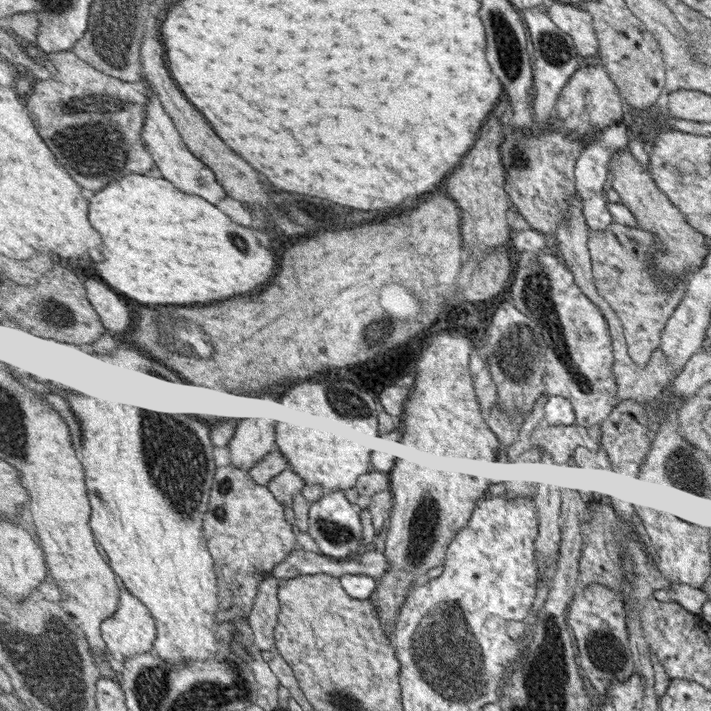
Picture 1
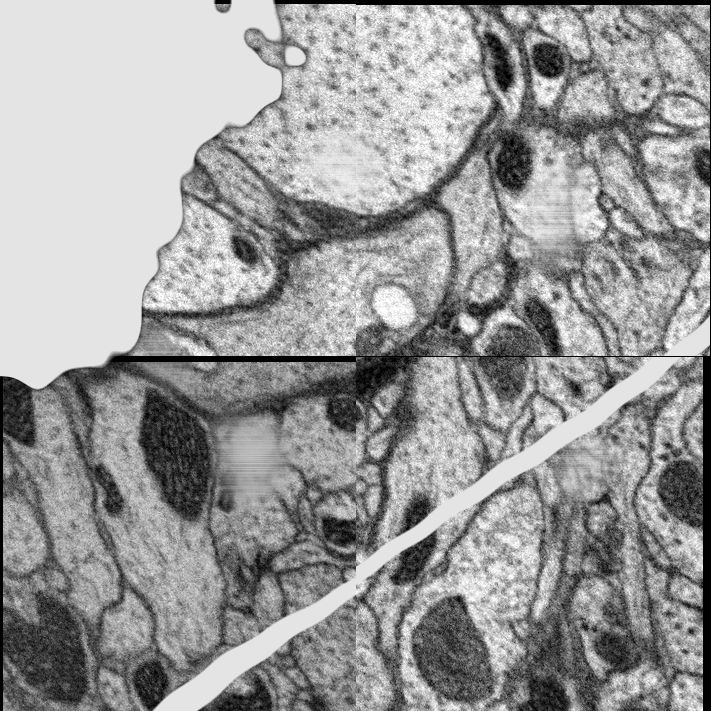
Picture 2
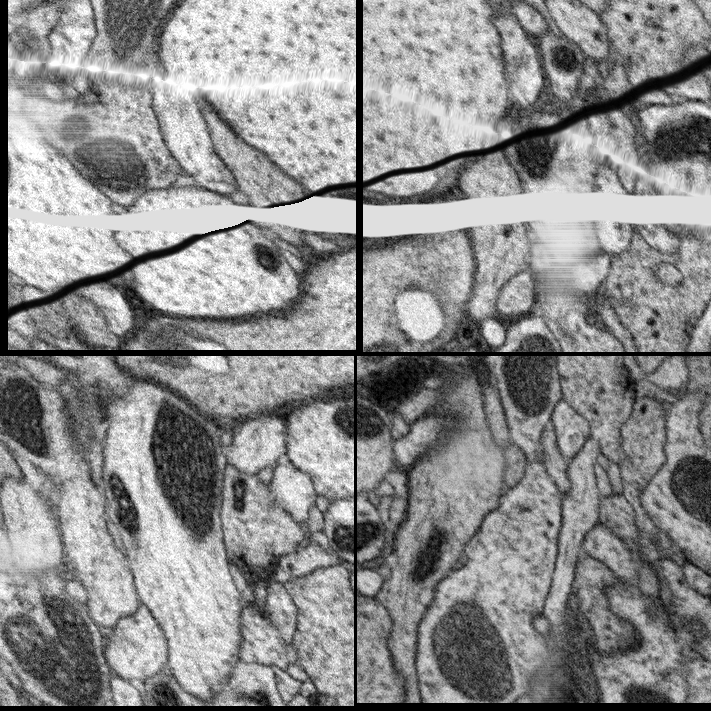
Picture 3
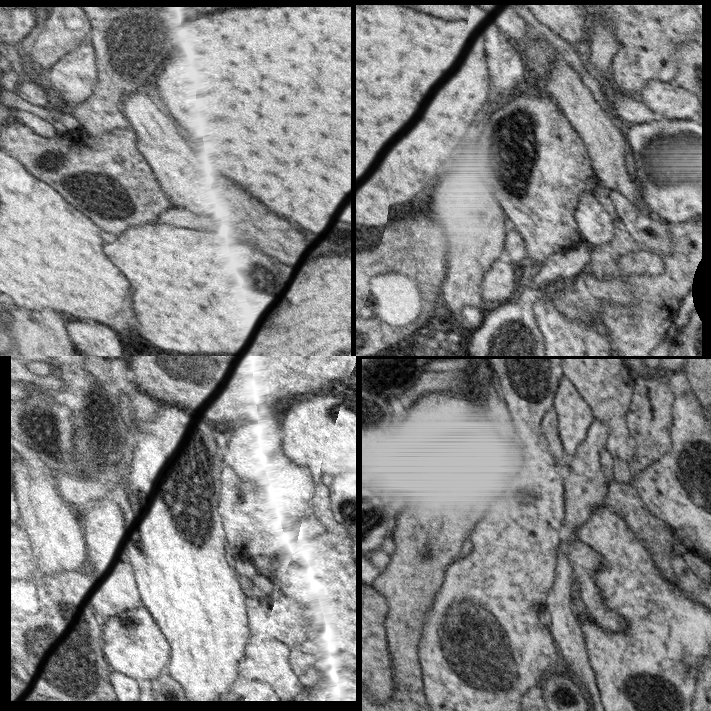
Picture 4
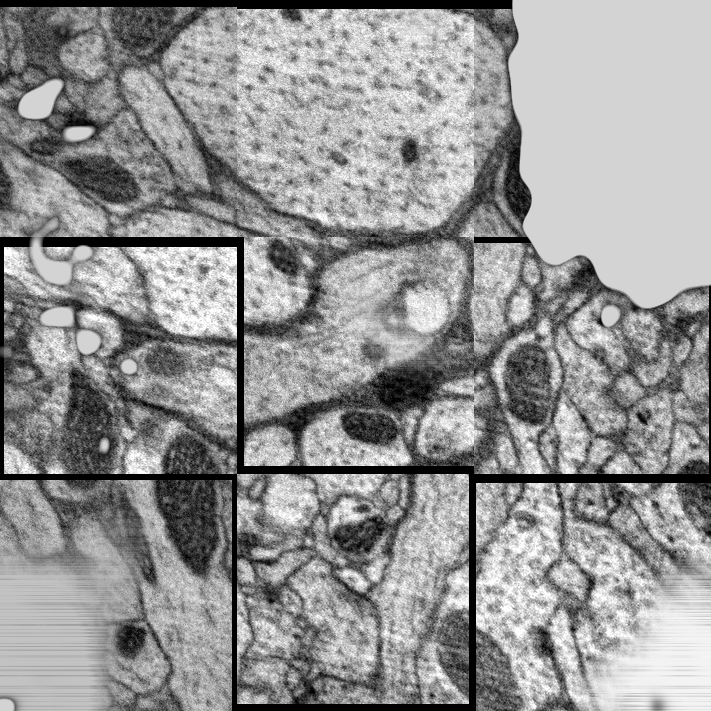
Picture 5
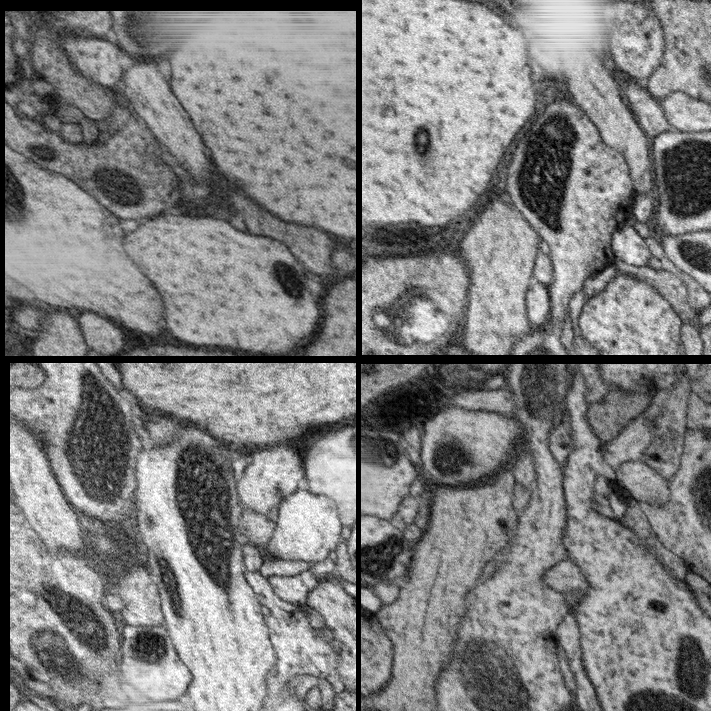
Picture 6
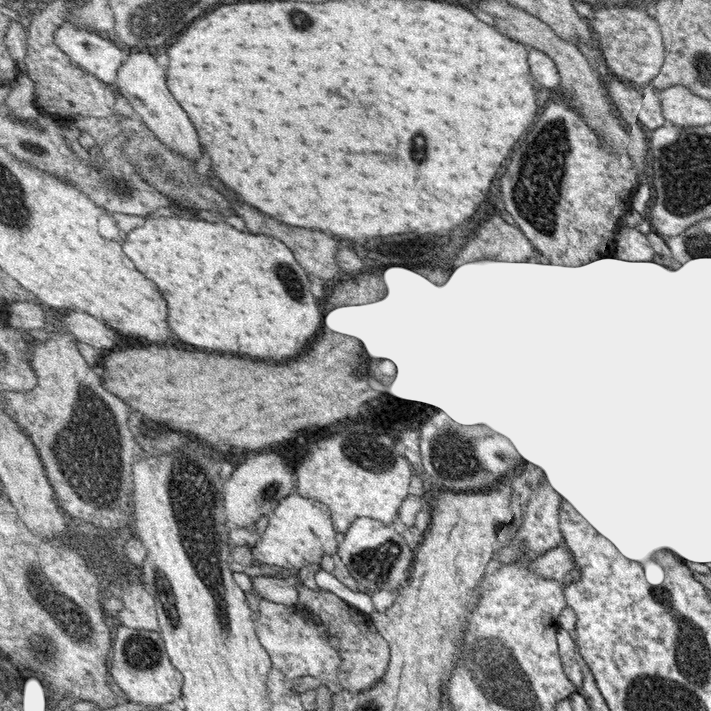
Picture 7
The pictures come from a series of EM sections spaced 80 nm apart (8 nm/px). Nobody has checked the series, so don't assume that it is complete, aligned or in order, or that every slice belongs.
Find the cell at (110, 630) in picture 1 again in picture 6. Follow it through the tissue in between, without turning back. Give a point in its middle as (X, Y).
(151, 662)

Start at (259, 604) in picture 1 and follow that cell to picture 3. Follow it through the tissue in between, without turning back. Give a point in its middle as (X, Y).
(281, 609)

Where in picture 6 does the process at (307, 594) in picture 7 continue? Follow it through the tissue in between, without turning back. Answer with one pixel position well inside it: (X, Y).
(366, 656)

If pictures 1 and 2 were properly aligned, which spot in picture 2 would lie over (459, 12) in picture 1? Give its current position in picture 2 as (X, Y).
(448, 24)

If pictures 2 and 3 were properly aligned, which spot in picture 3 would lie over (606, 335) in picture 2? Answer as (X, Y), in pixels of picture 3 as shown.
(624, 344)

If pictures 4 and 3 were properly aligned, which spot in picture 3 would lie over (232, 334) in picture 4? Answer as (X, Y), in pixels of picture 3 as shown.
(237, 304)

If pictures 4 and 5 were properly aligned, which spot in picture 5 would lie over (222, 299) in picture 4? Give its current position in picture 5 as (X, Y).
(222, 281)

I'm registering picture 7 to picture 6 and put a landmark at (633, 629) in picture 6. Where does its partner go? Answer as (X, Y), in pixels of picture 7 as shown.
(630, 614)

